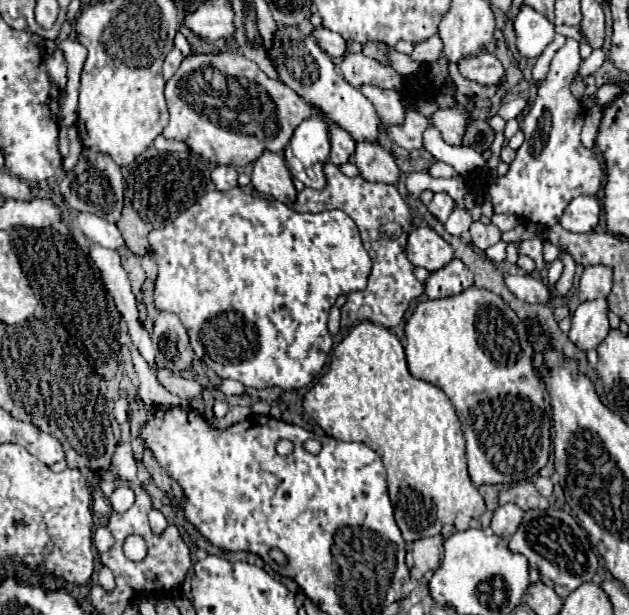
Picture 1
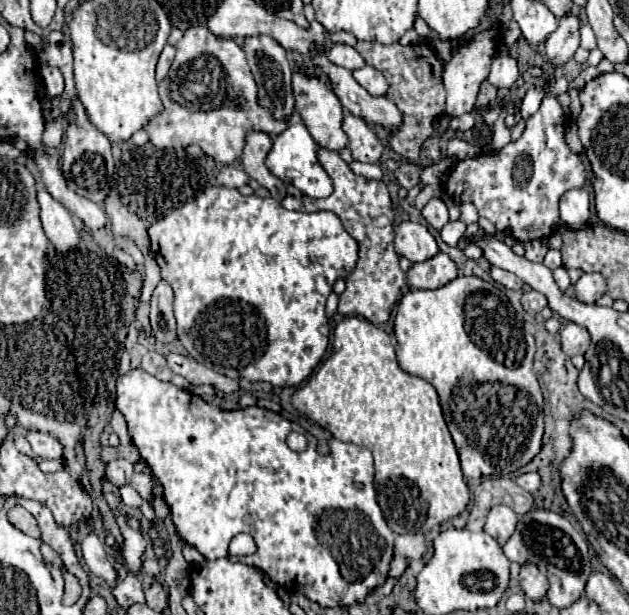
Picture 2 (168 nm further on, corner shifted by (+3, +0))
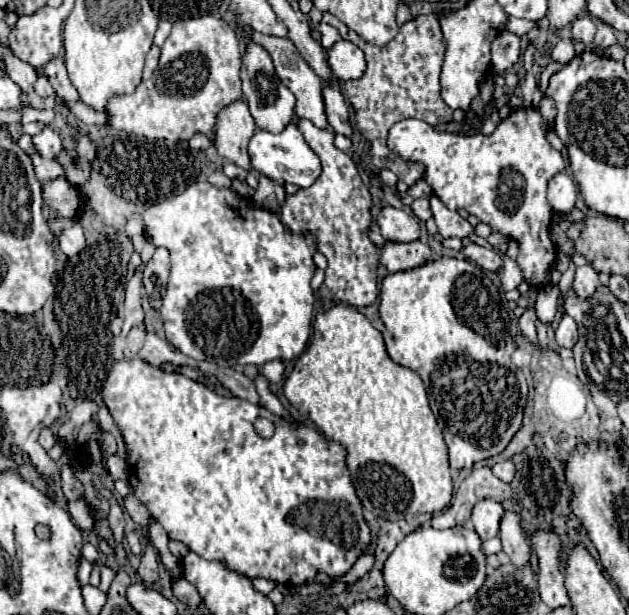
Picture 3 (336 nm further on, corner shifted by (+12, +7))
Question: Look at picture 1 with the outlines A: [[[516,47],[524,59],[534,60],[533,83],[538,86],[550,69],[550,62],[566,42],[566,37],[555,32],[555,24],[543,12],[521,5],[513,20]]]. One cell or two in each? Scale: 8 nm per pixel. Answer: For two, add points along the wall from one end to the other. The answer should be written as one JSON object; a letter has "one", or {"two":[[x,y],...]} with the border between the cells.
{"A":{"two":[[556,32],[545,46],[534,60]]}}

